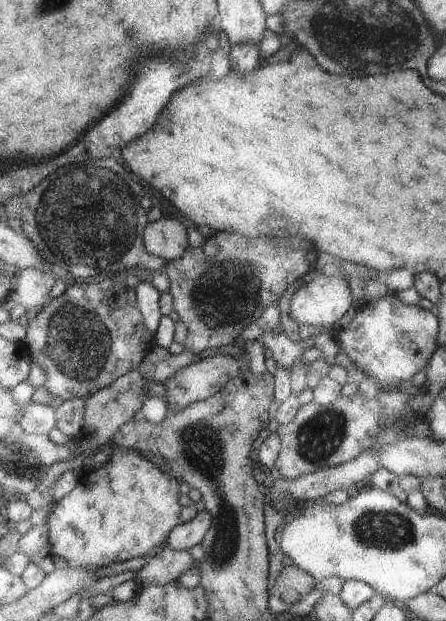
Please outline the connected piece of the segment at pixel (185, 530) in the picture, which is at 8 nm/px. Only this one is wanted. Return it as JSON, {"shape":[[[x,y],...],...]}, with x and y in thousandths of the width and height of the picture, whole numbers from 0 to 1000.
{"shape":[[[466,821],[448,824],[430,839],[399,845],[381,858],[374,878],[404,887],[430,884],[444,874],[453,876],[475,849],[478,834],[478,828]]]}

